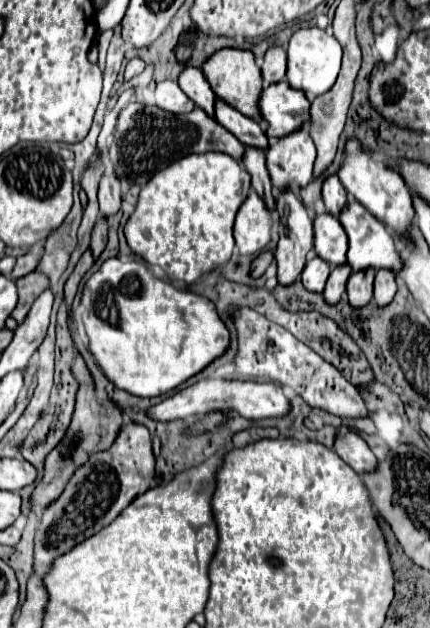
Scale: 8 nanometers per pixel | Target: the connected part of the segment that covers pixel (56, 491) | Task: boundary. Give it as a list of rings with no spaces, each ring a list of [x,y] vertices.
[[[77,353],[73,367],[71,367],[73,377],[79,381],[79,389],[77,389],[77,397],[75,397],[75,411],[69,423],[69,429],[65,433],[65,437],[61,439],[61,443],[45,457],[45,471],[43,471],[43,479],[35,485],[29,503],[31,509],[39,507],[39,509],[47,509],[53,501],[57,501],[63,493],[63,489],[67,487],[69,479],[73,477],[73,473],[87,463],[87,459],[97,453],[97,451],[107,451],[111,447],[111,443],[115,441],[121,425],[123,425],[123,417],[121,417],[121,409],[117,403],[109,401],[109,399],[99,399],[95,393],[95,383],[93,377],[83,361],[83,357]]]

